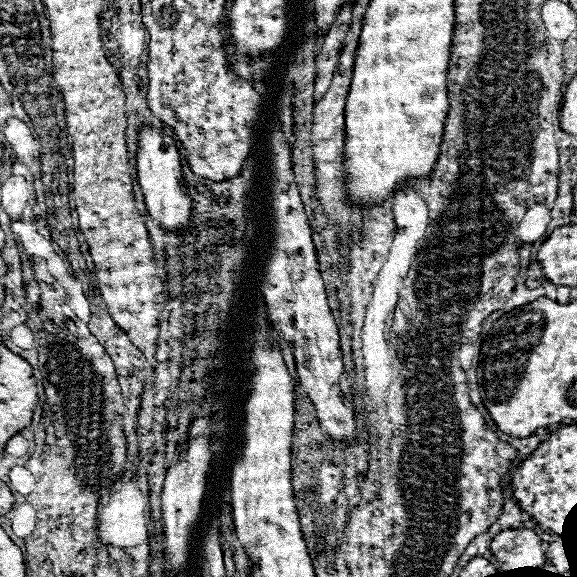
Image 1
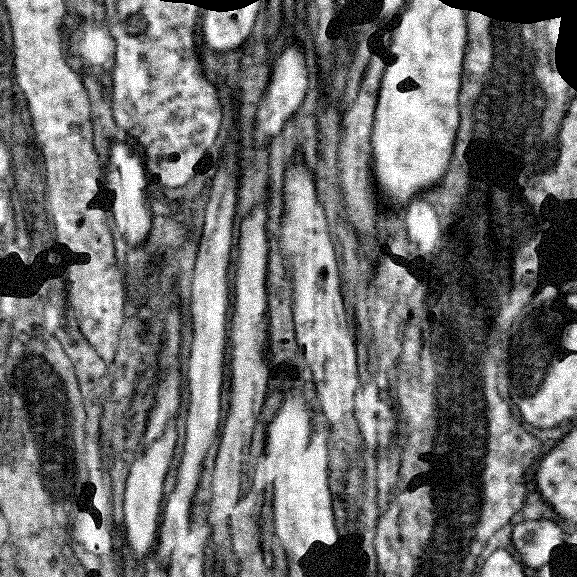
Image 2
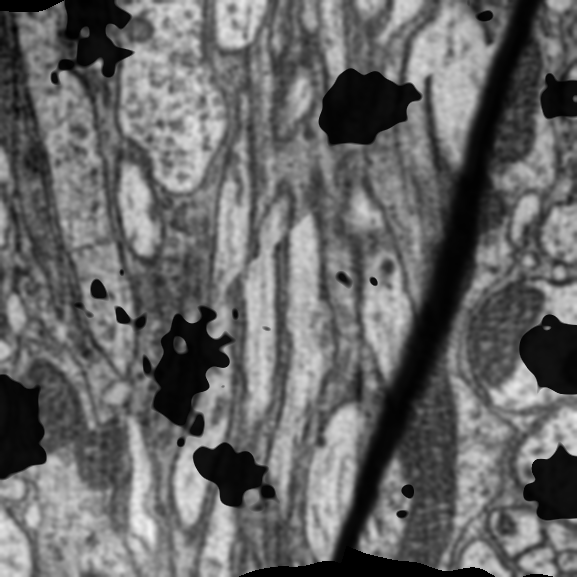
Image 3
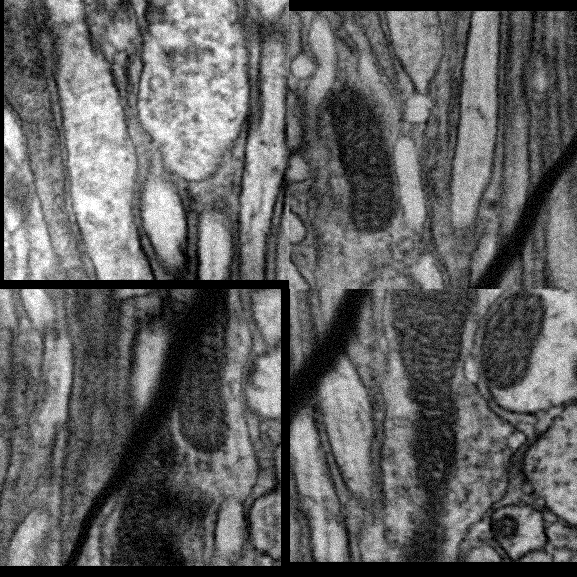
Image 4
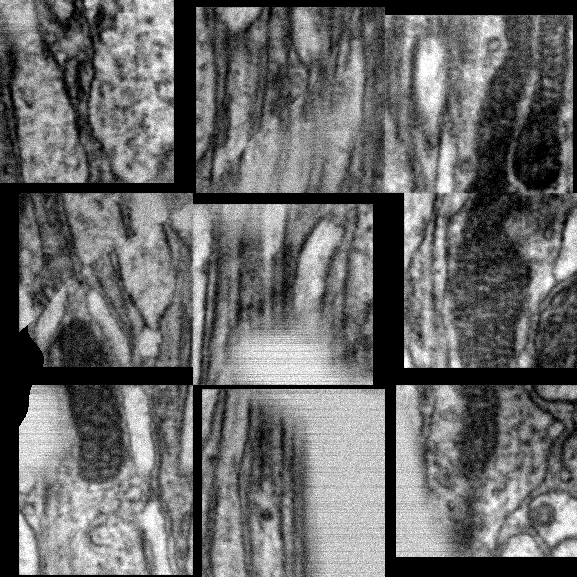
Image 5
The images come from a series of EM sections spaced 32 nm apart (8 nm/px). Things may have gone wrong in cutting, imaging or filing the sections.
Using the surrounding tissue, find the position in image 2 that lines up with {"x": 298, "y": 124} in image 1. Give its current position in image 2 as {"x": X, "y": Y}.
{"x": 321, "y": 142}

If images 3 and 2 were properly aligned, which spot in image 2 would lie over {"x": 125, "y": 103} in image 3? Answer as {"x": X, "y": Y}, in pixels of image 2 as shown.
{"x": 120, "y": 98}

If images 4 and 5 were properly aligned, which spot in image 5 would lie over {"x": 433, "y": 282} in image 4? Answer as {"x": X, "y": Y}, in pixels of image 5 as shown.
{"x": 156, "y": 527}

